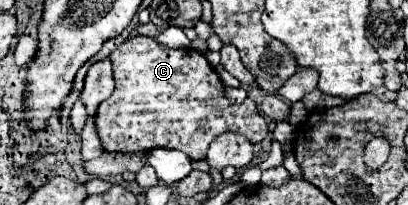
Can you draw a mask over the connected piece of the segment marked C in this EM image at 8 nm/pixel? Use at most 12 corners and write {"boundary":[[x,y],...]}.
{"boundary":[[132,37],[96,111],[104,151],[192,161],[234,131],[260,143],[206,57]]}

